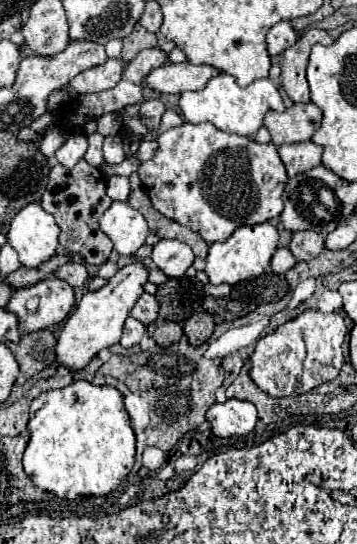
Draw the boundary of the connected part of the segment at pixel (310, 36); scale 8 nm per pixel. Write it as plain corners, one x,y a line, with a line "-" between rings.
306,30
294,46
282,56
282,88
292,102
310,102
310,90
306,82
306,64
314,44
332,44
334,40
324,30

